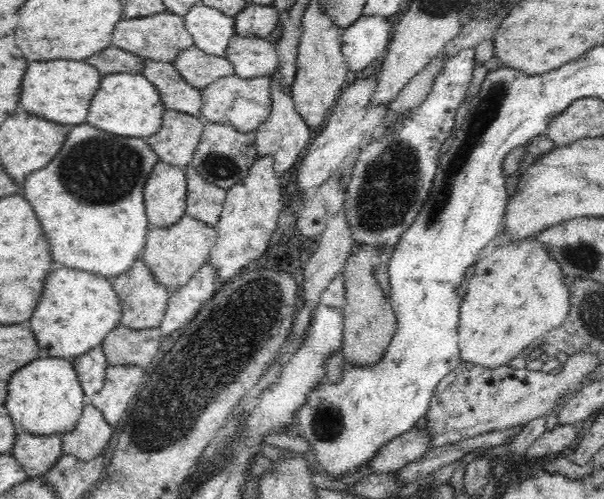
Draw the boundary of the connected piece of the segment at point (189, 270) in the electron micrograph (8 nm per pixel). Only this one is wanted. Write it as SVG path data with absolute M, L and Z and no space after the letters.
M184 213L180 221L170 227L152 228L146 237L146 245L140 258L150 269L154 279L169 293L174 293L180 285L186 285L186 281L190 281L192 275L209 261L210 252L216 241L216 227L210 227Z

